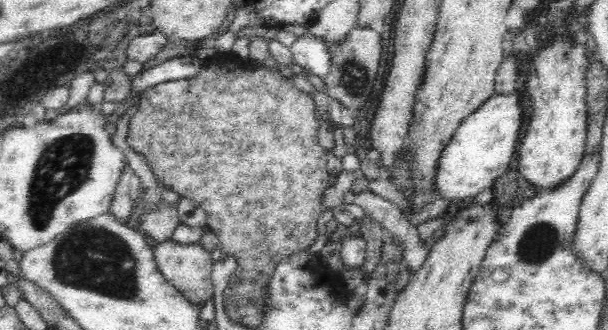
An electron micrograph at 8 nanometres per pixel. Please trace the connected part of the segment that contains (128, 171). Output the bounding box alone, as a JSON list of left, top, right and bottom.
[110,161,141,222]

